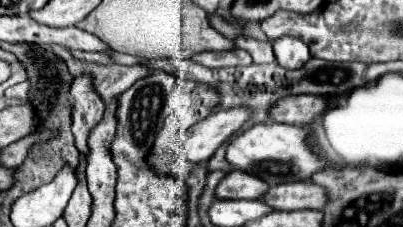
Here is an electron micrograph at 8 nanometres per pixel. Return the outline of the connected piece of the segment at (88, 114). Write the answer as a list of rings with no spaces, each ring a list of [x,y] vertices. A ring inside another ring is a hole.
[[[77,76],[71,84],[73,98],[73,136],[79,152],[87,154],[87,136],[89,130],[101,120],[105,104],[103,98],[91,88],[91,76]]]

